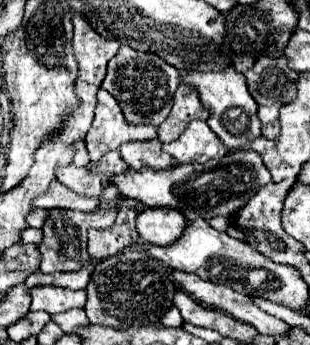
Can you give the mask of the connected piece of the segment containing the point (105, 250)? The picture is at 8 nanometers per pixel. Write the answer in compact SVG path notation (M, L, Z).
M120 208L116 224L106 230L88 230L88 254L94 260L104 260L108 256L116 256L126 246L132 246L138 240L138 232L134 226L136 210Z

